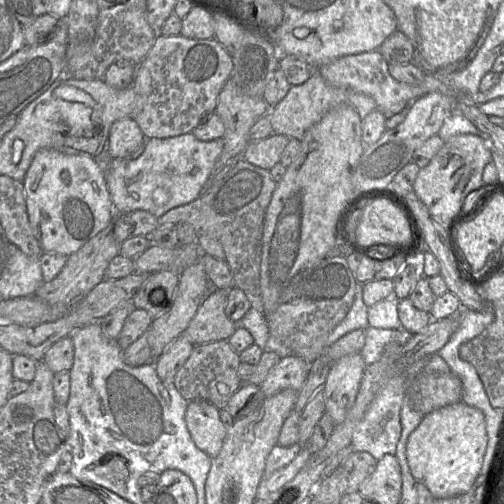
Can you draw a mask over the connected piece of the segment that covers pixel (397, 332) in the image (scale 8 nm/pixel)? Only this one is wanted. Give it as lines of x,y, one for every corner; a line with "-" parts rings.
368,326
365,329
365,344
359,352
366,366
380,360
386,347
401,347
414,334
401,329
382,329

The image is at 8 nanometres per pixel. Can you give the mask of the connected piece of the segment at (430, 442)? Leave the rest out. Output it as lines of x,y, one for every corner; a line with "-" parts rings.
463,401
427,414
408,437
406,456
417,482
424,483
434,498
450,498
470,492
481,470
487,446
483,412

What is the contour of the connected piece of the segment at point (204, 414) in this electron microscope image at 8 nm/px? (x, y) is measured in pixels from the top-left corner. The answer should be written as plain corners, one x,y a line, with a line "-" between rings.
205,400
188,402
185,421
196,447
215,458
223,445
227,428
220,420
219,409

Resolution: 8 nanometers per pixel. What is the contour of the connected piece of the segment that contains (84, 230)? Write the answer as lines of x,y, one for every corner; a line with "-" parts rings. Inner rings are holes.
41,149
22,183
29,224
43,252
69,256
114,220
105,173
90,154

